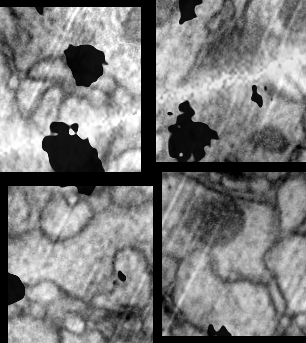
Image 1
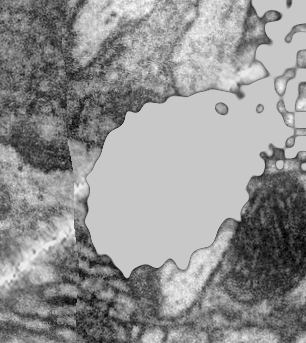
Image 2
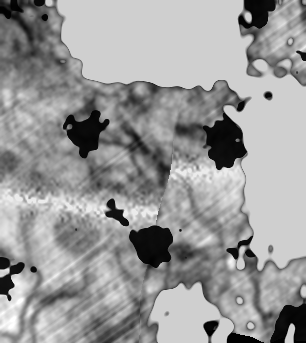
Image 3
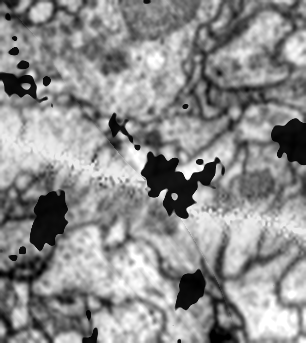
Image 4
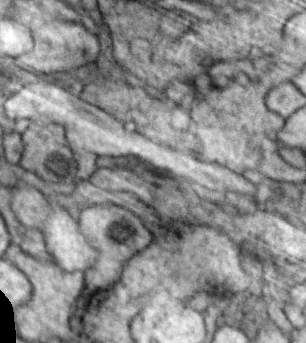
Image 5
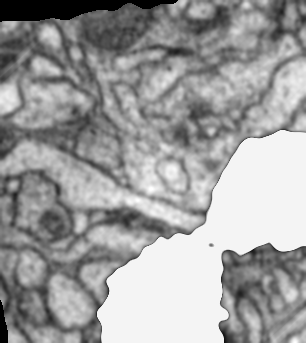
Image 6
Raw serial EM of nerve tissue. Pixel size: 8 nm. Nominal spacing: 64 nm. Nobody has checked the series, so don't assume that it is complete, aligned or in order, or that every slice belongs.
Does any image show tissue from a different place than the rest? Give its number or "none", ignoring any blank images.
2

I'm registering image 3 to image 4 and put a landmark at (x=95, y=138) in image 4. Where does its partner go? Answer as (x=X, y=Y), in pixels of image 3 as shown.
(x=133, y=123)

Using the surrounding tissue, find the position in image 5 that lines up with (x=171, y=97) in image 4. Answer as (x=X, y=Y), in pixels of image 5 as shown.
(x=133, y=67)

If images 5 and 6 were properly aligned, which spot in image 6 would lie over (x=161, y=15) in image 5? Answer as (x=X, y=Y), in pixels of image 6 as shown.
(x=149, y=69)

